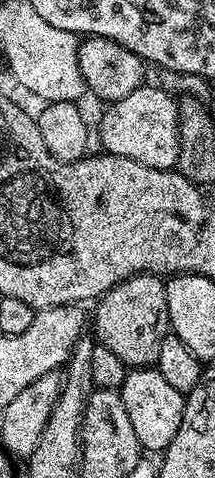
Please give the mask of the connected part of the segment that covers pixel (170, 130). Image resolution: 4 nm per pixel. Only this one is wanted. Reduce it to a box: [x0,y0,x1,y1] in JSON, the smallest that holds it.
[96,84,178,170]

